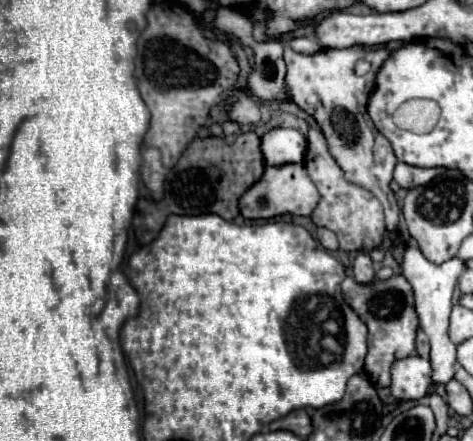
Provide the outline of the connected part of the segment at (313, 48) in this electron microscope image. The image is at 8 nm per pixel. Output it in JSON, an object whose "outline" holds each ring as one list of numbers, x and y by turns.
{"outline":[[294,37,287,43,292,49,302,54,311,55,318,52,322,47,315,39,309,37]]}

